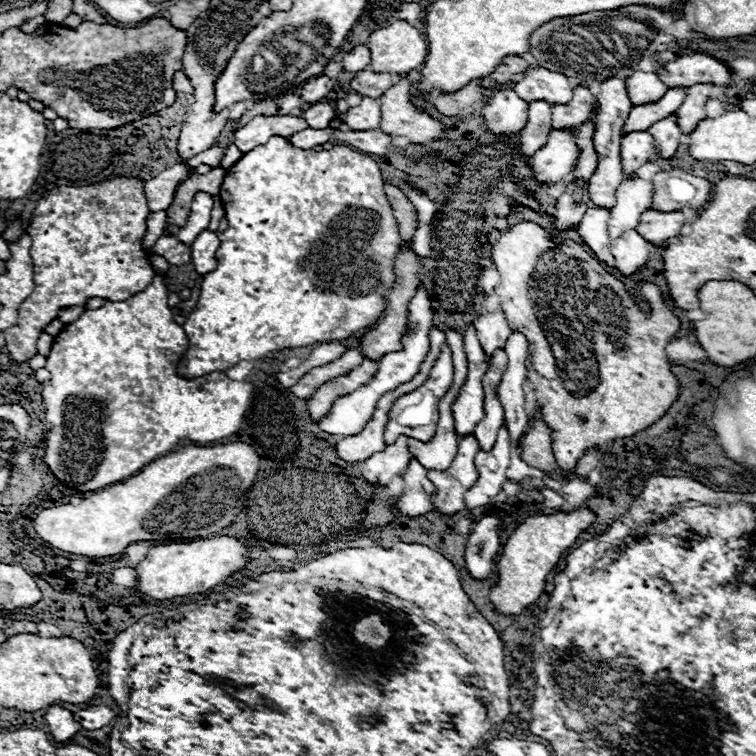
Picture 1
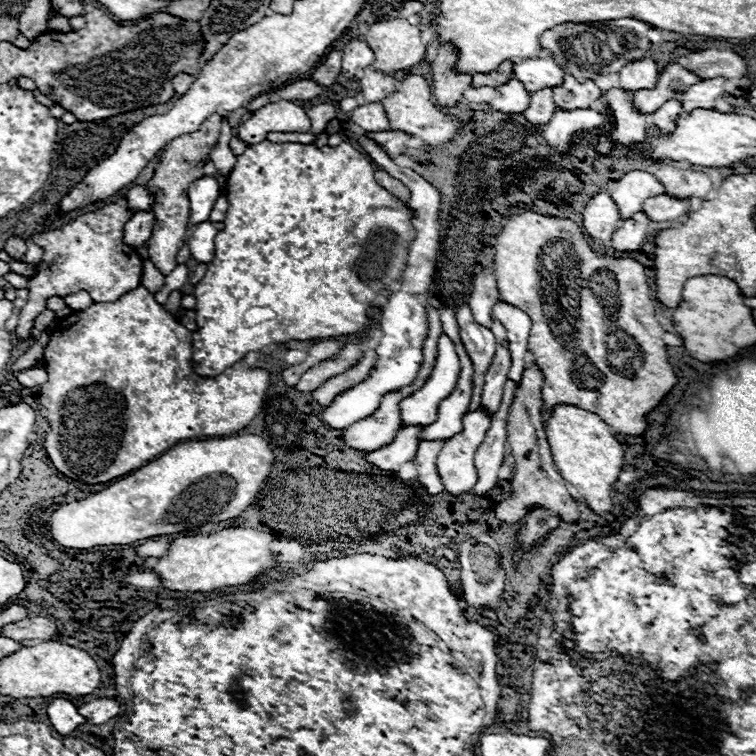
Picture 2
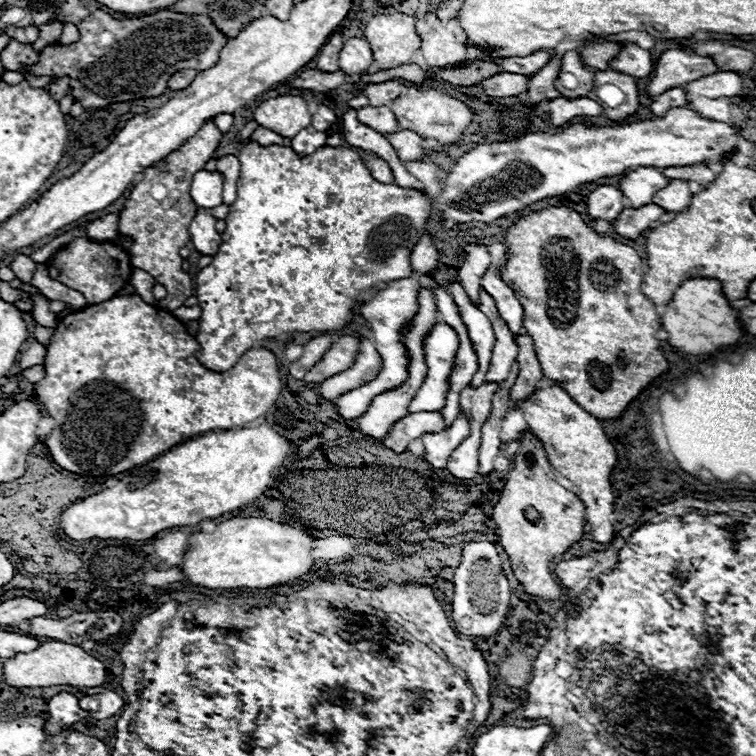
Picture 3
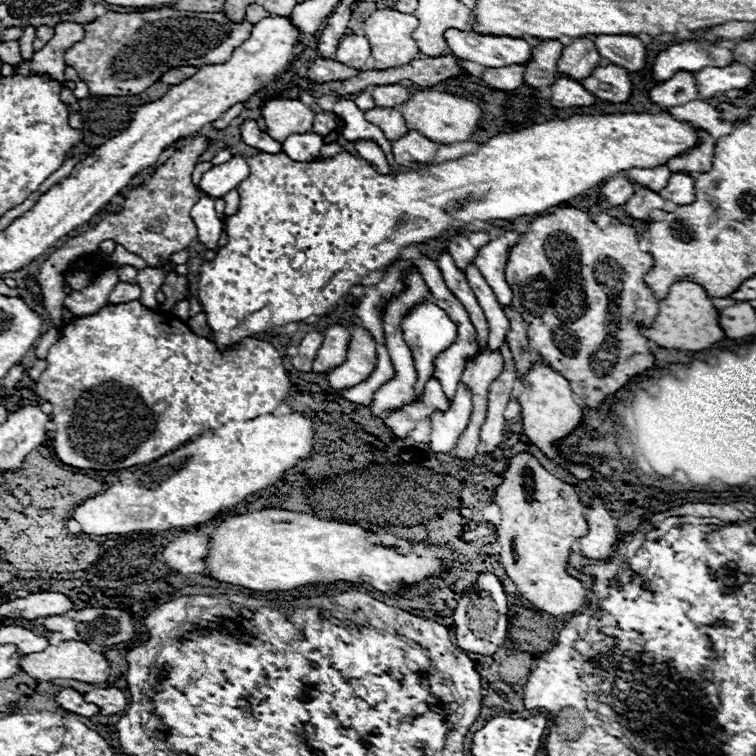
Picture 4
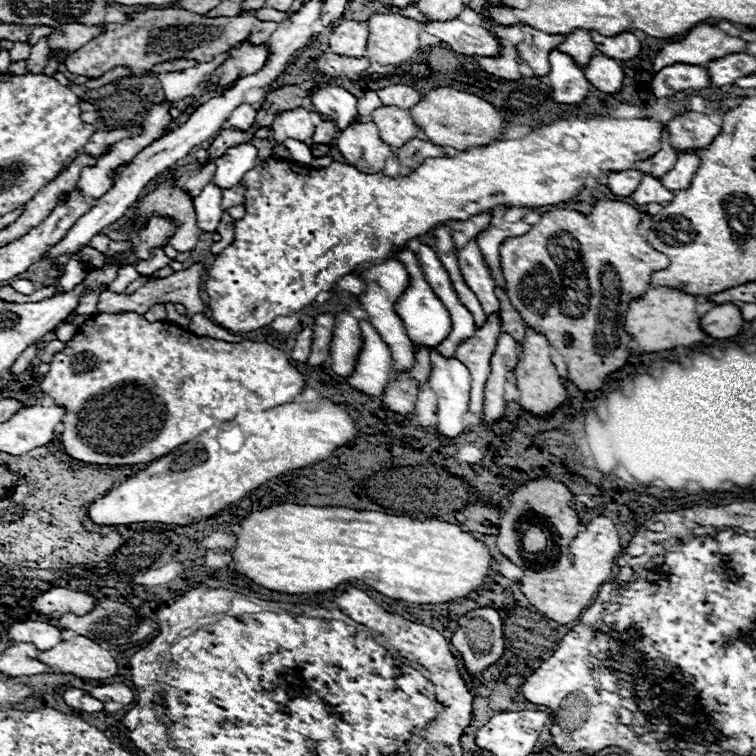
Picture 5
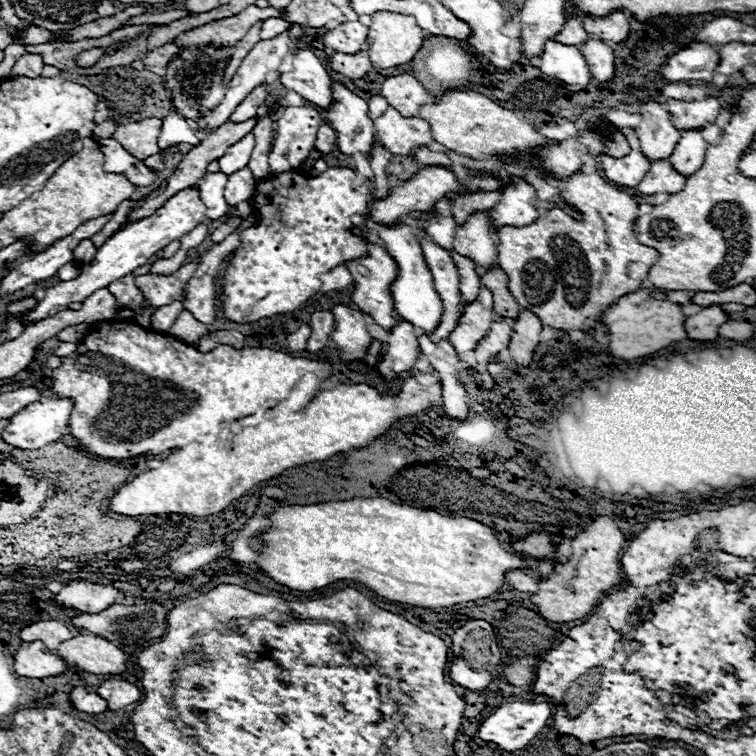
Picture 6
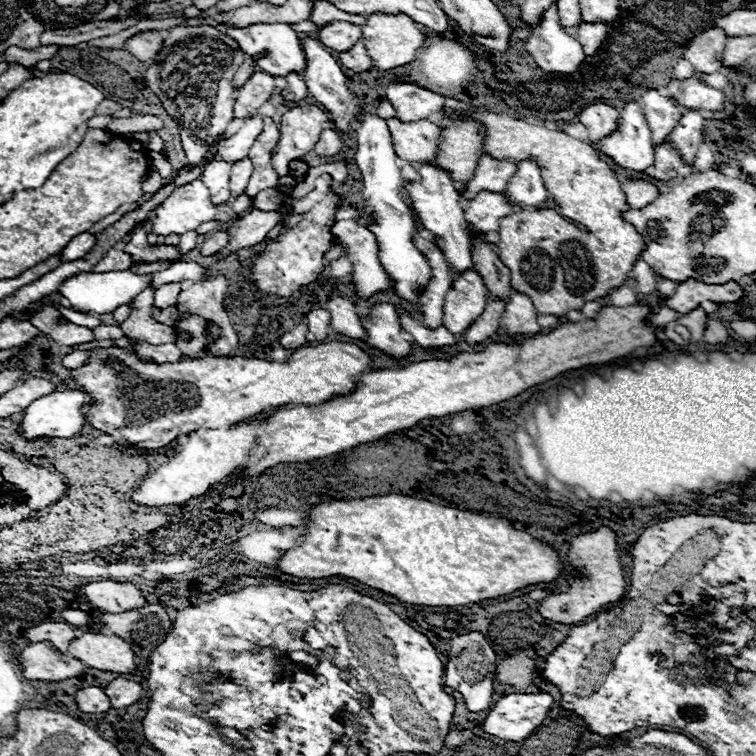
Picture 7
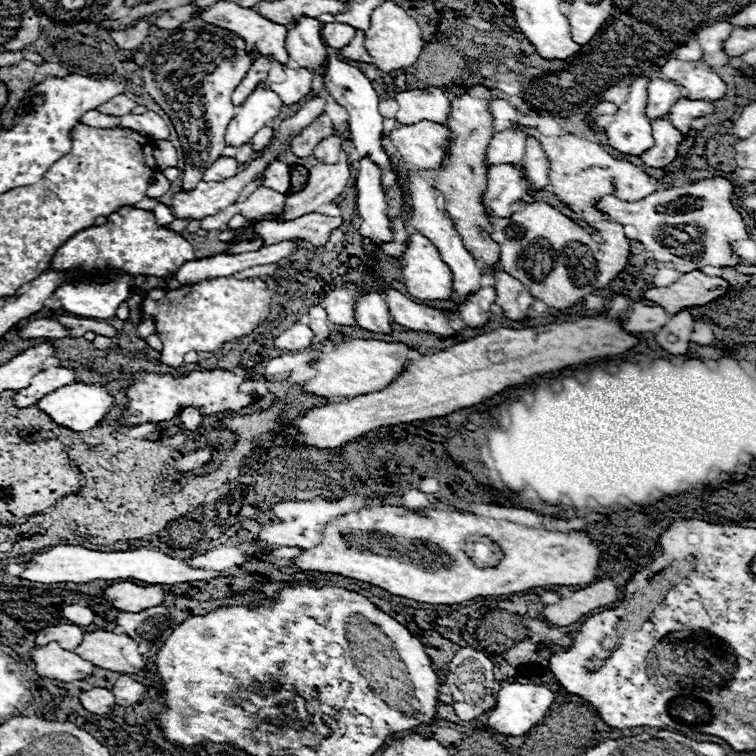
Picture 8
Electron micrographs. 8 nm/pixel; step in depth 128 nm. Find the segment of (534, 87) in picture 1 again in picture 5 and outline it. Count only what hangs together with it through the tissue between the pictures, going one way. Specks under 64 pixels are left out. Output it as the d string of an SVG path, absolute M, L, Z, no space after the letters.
M410 4L406 8L398 6L386 6L386 12L398 12L402 16L410 16L418 20L426 32L440 38L440 42L448 44L454 52L466 54L466 56L498 56L498 40L482 26L464 24L462 20L426 20L426 16L420 12L418 4Z

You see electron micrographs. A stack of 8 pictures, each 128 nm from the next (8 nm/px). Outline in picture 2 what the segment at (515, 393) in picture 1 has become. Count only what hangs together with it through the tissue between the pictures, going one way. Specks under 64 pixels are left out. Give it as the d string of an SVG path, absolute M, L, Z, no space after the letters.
M498 300L492 308L494 318L502 320L506 334L508 334L508 344L510 344L510 354L512 354L512 368L508 378L512 378L516 384L522 378L522 372L526 368L526 354L528 354L528 334L530 334L530 316L522 312L520 308L514 308L512 304L506 304L504 300Z

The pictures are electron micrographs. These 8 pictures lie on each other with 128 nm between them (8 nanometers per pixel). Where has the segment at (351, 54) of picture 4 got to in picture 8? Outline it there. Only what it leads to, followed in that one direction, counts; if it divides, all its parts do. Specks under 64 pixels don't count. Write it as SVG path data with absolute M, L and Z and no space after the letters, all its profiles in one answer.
M332 22L332 24L324 24L322 26L322 40L324 44L340 50L344 48L346 44L350 44L350 40L354 38L354 28L348 26L348 24L340 24L340 22Z

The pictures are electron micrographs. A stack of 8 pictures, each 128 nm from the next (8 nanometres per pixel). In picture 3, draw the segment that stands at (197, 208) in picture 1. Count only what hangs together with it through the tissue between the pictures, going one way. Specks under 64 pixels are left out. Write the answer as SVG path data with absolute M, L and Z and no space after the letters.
M202 170L192 180L190 196L194 198L198 208L214 208L222 204L222 190L224 190L224 176L220 172Z

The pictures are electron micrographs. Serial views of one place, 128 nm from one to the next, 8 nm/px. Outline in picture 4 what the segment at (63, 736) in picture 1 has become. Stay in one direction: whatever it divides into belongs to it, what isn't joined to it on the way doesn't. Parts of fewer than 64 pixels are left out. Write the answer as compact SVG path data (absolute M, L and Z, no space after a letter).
M64 688L62 692L58 692L56 702L64 710L68 710L72 714L80 714L80 716L88 716L88 718L98 714L98 708L94 708L94 704L86 704L84 696L78 690L74 690L74 688Z

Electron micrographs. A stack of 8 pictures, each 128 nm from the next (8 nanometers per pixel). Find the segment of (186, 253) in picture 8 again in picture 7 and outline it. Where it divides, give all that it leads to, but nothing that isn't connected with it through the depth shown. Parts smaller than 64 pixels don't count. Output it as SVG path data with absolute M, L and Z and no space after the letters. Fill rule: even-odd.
M136 224L130 232L130 242L124 246L124 252L132 256L132 262L176 262L180 260L180 248L168 244L148 244L142 224ZM90 232L78 234L74 240L70 240L70 242L62 248L62 252L60 252L62 262L72 262L72 260L78 260L78 258L86 256L86 254L92 250L94 244L96 244L94 234L90 234Z

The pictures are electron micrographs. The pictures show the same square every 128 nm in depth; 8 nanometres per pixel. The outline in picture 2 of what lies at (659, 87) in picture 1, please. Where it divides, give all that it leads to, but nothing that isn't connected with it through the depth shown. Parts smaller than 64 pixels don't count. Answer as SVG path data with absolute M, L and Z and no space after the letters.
M652 58L634 60L632 64L626 64L626 68L620 70L620 86L630 92L636 92L640 88L654 88L656 80L658 68Z

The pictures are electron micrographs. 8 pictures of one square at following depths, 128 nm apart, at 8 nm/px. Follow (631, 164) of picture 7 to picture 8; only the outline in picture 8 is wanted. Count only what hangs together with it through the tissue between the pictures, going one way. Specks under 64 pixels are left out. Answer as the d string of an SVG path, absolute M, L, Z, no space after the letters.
M646 76L632 80L628 100L618 108L614 120L606 126L606 136L610 146L614 146L622 154L640 156L654 144L650 118L646 116L648 82L650 80Z

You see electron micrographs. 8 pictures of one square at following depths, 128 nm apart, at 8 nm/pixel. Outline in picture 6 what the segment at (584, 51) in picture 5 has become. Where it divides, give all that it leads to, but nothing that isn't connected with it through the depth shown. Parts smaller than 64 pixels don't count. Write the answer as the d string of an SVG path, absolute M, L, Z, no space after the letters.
M566 4L566 8L564 8L564 26L562 26L562 30L558 32L558 42L562 42L562 44L572 44L572 46L580 46L580 44L584 44L586 40L588 40L588 32L584 30L584 26L582 26L582 16L578 16L578 10L576 10L576 6L570 6L570 4Z

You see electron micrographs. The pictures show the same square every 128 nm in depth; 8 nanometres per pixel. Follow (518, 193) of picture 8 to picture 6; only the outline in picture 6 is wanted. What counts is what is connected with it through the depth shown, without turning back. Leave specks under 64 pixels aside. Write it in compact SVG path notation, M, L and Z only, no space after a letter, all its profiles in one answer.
M476 212L466 218L466 224L456 228L454 248L458 254L468 256L476 262L478 272L496 266L496 228L490 222L490 214Z

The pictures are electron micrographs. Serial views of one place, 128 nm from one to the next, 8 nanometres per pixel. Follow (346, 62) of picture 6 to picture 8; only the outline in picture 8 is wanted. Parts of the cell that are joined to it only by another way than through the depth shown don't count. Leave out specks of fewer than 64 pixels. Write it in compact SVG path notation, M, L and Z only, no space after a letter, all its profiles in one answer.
M358 30L358 32L354 34L354 40L352 40L346 48L340 48L340 54L342 54L344 58L356 60L356 62L372 64L372 58L370 58L370 54L368 54L366 48L364 48L364 30Z

